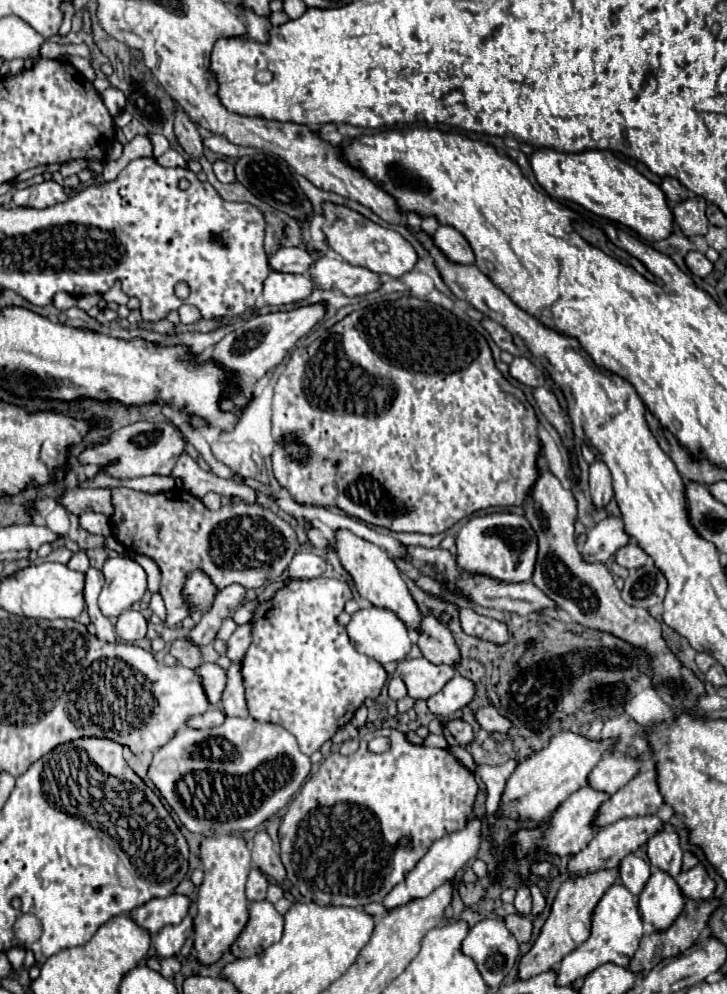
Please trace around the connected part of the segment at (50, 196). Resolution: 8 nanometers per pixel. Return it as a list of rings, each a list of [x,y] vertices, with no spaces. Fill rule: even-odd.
[[[50,180],[50,182],[42,182],[42,184],[36,184],[36,186],[24,188],[24,190],[16,190],[12,204],[16,208],[28,206],[28,208],[40,210],[40,208],[48,208],[48,206],[54,206],[54,204],[64,202],[64,200],[66,200],[64,188],[58,186],[54,180]]]

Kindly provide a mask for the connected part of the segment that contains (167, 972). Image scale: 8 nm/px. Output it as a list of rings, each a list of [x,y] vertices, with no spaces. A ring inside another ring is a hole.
[[[172,956],[172,958],[162,958],[162,960],[160,960],[160,966],[162,966],[160,974],[162,974],[164,978],[170,978],[170,976],[174,976],[174,974],[180,970],[180,960],[178,960],[176,956]]]

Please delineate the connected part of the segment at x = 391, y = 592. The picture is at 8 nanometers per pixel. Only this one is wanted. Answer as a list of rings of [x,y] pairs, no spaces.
[[[336,530],[336,540],[334,540],[334,550],[342,562],[342,566],[346,568],[346,572],[350,572],[350,576],[356,582],[356,588],[360,592],[362,598],[370,600],[374,606],[378,608],[388,608],[392,610],[408,628],[416,630],[420,624],[420,612],[416,602],[412,602],[412,596],[408,592],[406,582],[400,576],[400,570],[396,568],[394,560],[388,556],[388,552],[368,540],[358,538],[356,534],[352,534],[350,530]]]

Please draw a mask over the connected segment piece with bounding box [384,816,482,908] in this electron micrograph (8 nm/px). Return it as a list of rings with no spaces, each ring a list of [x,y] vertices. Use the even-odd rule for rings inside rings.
[[[474,816],[474,818],[468,818],[464,828],[454,830],[454,832],[446,834],[444,838],[436,840],[430,846],[430,850],[424,854],[424,858],[416,864],[416,868],[406,876],[406,880],[400,882],[398,886],[394,886],[392,892],[384,898],[384,906],[386,908],[396,908],[396,906],[402,906],[402,904],[410,902],[412,898],[428,896],[434,888],[438,888],[446,880],[454,878],[460,868],[464,868],[470,860],[474,860],[478,850],[480,850],[480,844],[482,844],[482,820],[478,816]]]

